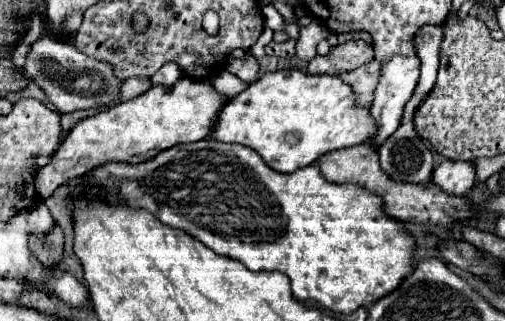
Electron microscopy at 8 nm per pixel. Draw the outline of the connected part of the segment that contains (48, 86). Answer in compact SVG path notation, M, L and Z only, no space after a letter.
M43 34L29 50L25 58L23 74L33 80L49 98L49 102L59 112L73 112L81 108L93 108L97 104L105 104L105 108L117 104L117 94L121 80L115 78L111 64L93 60L81 52L77 52L69 42L55 40Z

